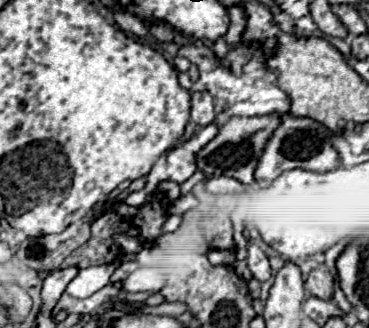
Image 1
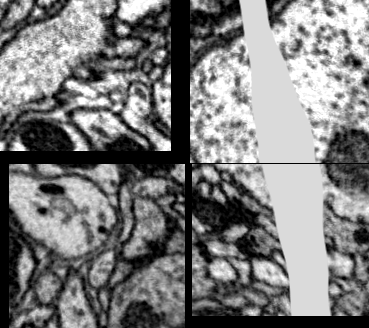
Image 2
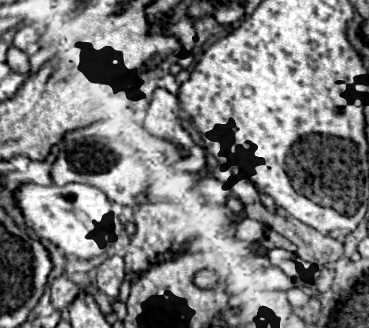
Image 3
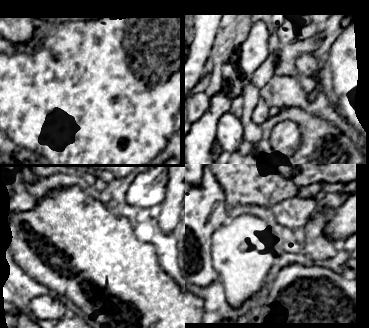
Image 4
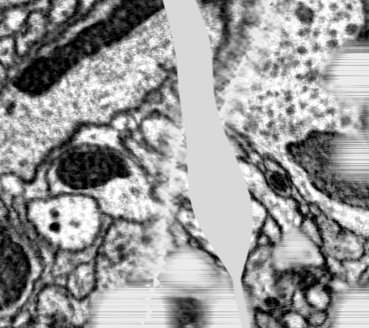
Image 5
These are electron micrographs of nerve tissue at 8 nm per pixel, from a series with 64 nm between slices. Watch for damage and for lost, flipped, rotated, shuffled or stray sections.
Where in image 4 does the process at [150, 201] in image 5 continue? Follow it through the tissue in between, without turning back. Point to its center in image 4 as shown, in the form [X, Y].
[188, 225]

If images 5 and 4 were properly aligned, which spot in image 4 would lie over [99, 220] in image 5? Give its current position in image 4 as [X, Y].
[235, 219]

